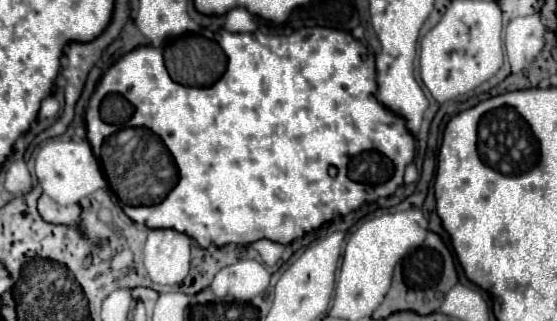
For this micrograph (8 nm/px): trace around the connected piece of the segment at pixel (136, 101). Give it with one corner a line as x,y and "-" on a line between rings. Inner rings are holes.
319,26
317,28
301,28
301,30
293,32
291,36
267,36
267,34
261,34
261,32
231,34
227,30
221,30
219,32
219,46
223,46
223,52
227,54
227,70
219,78
219,82
215,82
215,86
199,90
199,88
175,84
169,78
167,68
163,64
161,48
141,46
137,50
127,52
123,58
119,58
109,68
109,72
101,76
99,86
95,88
95,92
119,94
131,106
131,108
123,110
123,114
125,114
123,118
115,116
117,120
111,120
115,124
113,125
115,132
111,132
109,136
121,130
123,126
155,130
155,134
159,134
159,138
163,138
163,144
171,150
171,156
175,158
175,164
177,164
177,170
179,170
179,182
167,194
167,198
163,202
159,202
155,206
123,206
123,212
133,222
143,224
147,228
173,228
173,230
183,232
189,238
197,240
199,246
203,246
203,248
209,248
209,244
215,244
215,246
251,244
251,242
261,240
261,238
273,240
277,244
289,244
295,238
301,238
305,232
317,230
323,222
329,222
339,214
347,214
347,212
357,210
363,202
373,202
377,198
391,196
403,184
403,172
413,162
413,156
415,156
415,140
409,134
409,130
405,128
405,122
377,102
377,98
375,98
375,90
377,90
375,56
359,40
353,40
353,36
349,32
341,32
341,30
333,30
333,28
319,28
-
329,166
337,168
335,178
329,176
329,172
327,172

